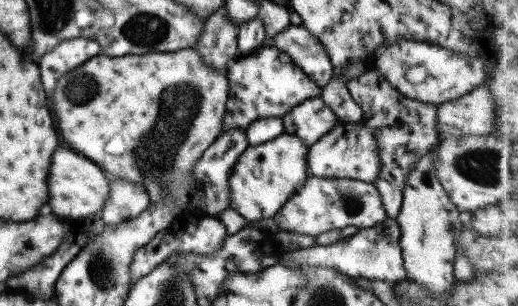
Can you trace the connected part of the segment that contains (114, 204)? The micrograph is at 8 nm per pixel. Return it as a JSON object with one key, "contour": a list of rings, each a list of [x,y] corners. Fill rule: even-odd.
{"contour":[[[108,172],[104,174],[108,178],[109,192],[99,215],[105,225],[119,224],[135,218],[148,207],[150,200],[142,186],[126,180],[117,180]]]}

